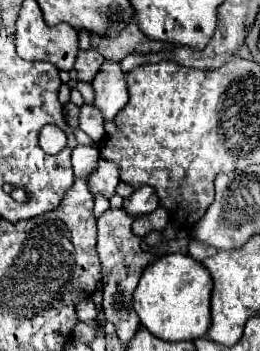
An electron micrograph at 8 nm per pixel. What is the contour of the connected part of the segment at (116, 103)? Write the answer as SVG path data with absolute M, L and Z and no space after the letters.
M105 61L91 85L95 91L93 105L101 111L105 121L113 121L115 115L127 105L127 85L119 63Z

